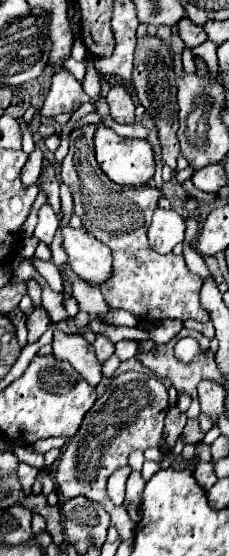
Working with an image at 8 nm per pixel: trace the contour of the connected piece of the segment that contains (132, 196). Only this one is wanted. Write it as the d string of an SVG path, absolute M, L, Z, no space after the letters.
M88 124L88 126L80 126L80 128L72 130L70 152L62 160L60 176L62 176L62 182L70 186L70 192L74 196L74 214L80 216L84 230L94 234L100 242L104 242L112 250L112 258L114 258L112 270L114 272L112 272L112 278L106 284L102 284L104 300L116 310L128 310L136 318L144 318L150 322L162 322L166 318L176 318L176 320L192 318L198 322L208 322L210 316L198 302L202 278L188 270L182 256L176 256L176 254L162 256L162 254L152 252L148 246L144 246L144 240L148 240L148 236L146 236L148 222L152 220L152 214L158 208L158 200L160 200L162 192L158 188L148 186L148 184L144 184L144 186L118 186L100 170L100 166L94 158L94 146L92 146L94 130L98 126L100 124Z

